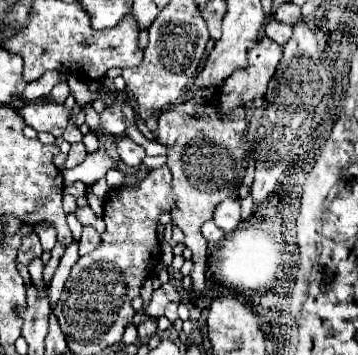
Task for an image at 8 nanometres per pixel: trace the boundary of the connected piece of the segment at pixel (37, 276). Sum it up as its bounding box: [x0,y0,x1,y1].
[27,257,46,294]

